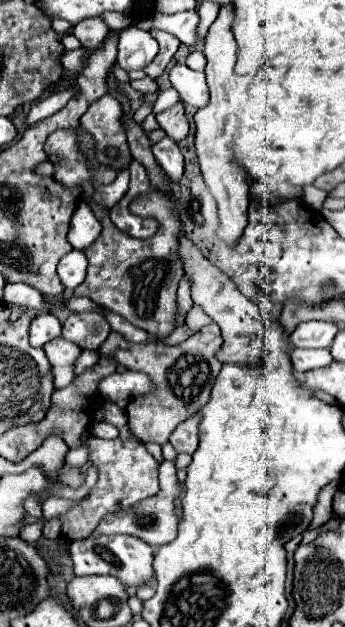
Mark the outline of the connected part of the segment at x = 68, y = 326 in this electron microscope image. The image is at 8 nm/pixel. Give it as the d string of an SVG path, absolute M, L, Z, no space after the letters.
M73 312L63 322L63 338L75 342L83 350L97 350L109 336L111 326L107 318L99 312Z

